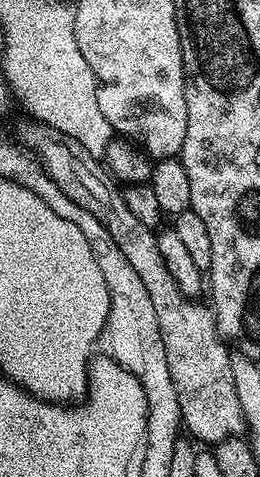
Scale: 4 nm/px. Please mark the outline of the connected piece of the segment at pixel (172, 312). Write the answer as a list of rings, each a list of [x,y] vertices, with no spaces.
[[[34,120],[28,121],[28,126],[23,126],[17,135],[18,141],[34,157],[38,158],[43,170],[53,180],[61,194],[69,196],[73,204],[85,208],[97,220],[101,220],[103,227],[113,236],[113,244],[121,248],[125,255],[125,260],[129,260],[129,265],[137,271],[137,276],[141,276],[145,288],[149,292],[149,301],[153,304],[153,312],[157,316],[157,328],[161,328],[161,340],[164,341],[165,358],[169,364],[169,376],[173,376],[173,388],[177,388],[177,404],[181,408],[181,426],[196,443],[226,442],[229,438],[242,435],[244,433],[244,421],[240,401],[237,400],[236,385],[233,384],[232,369],[230,368],[230,356],[232,351],[228,343],[219,337],[219,329],[215,326],[215,315],[206,305],[203,306],[199,300],[192,300],[188,295],[177,288],[177,280],[169,276],[169,268],[165,268],[165,260],[161,260],[161,252],[157,248],[155,239],[156,231],[152,227],[141,224],[137,216],[133,216],[133,211],[125,204],[120,183],[116,182],[107,173],[107,167],[92,151],[87,150],[77,140],[57,132],[52,126],[44,126]]]

